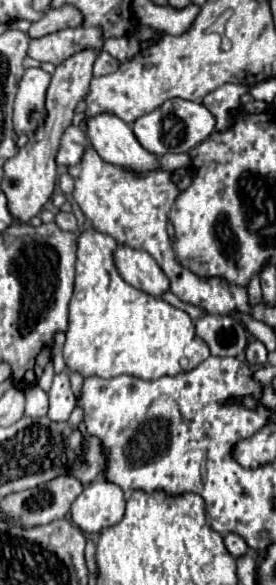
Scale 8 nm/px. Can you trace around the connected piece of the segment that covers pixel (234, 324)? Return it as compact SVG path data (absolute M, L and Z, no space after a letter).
M87 228L77 236L77 272L75 272L75 290L69 302L69 328L67 340L63 332L57 332L53 342L53 364L55 372L63 372L65 364L71 372L79 372L83 378L99 376L113 378L121 374L129 374L141 380L157 380L163 376L175 376L187 370L193 370L197 364L209 358L209 350L213 356L239 356L247 346L247 332L237 318L231 316L203 316L195 322L187 312L173 308L165 300L147 296L145 292L125 284L125 280L117 274L113 264L113 254L117 248L117 240L109 234L101 234L95 228Z

